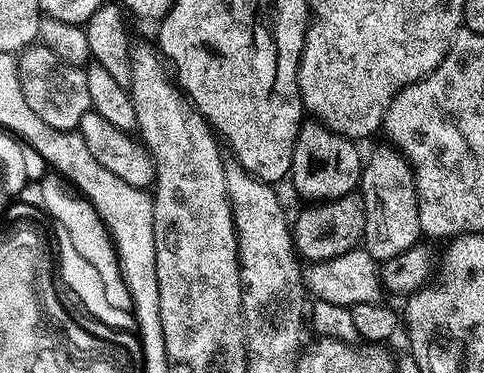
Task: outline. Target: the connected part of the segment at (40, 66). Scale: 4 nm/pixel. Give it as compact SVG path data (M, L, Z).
M33 43L19 52L18 78L24 91L24 103L53 129L77 130L80 119L91 112L85 68L64 63L46 45Z

